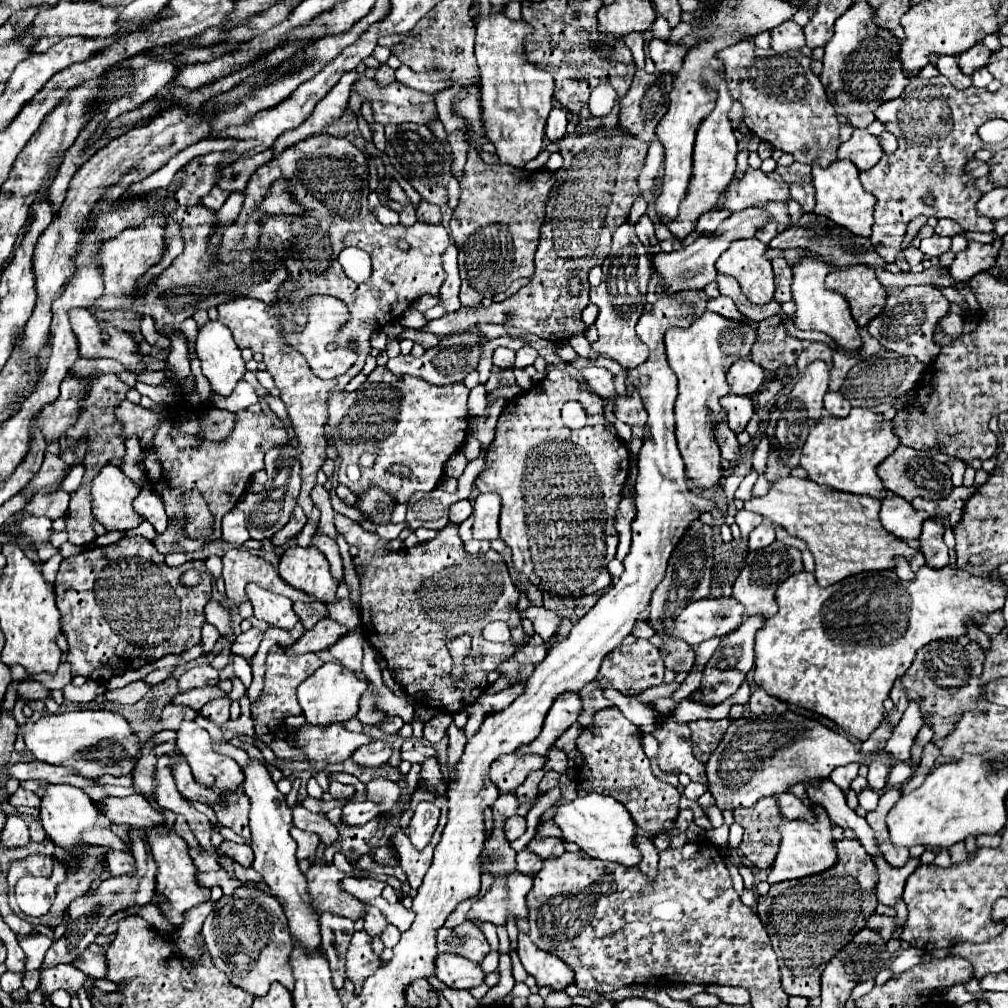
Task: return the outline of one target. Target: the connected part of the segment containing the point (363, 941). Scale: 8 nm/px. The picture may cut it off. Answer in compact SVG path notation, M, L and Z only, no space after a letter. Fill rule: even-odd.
M355 932L347 950L347 978L355 984L355 994L361 992L363 982L375 974L379 958L371 950L371 936L367 932Z

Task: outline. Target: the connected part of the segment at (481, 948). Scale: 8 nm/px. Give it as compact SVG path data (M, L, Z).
M463 922L453 930L443 926L437 932L437 948L439 954L457 954L475 964L479 964L489 952L489 944L483 932L477 926L469 926L469 922Z

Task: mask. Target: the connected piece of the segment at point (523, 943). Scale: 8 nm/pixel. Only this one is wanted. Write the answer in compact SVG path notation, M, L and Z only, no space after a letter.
M519 934L519 958L529 976L535 978L537 986L549 986L551 992L563 992L569 984L575 984L575 974L571 966L539 950L529 936Z

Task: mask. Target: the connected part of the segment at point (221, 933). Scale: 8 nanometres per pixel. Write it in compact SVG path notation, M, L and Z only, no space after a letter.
M243 886L243 888L235 890L233 896L221 896L213 904L213 910L209 912L209 916L203 924L203 938L205 938L207 950L213 958L213 964L227 974L227 978L233 986L237 986L253 996L265 996L273 982L281 982L289 992L293 990L295 978L293 978L293 972L289 966L293 938L289 936L289 926L287 926L287 918L283 914L283 908L271 894L267 894L259 888Z

